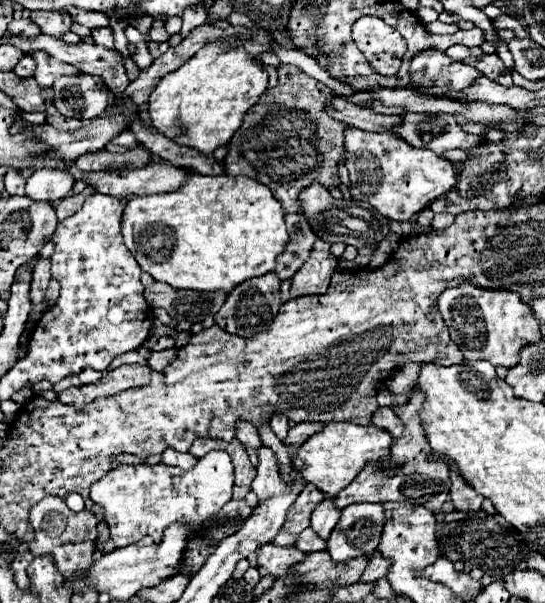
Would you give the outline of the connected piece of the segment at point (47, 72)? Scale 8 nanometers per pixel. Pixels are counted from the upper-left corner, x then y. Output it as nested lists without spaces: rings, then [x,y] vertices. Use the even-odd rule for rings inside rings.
[[[35,51],[35,53],[31,53],[31,55],[33,55],[35,63],[37,63],[33,77],[35,77],[35,81],[37,81],[41,87],[51,87],[53,81],[55,81],[57,77],[61,77],[61,75],[75,75],[75,73],[79,73],[73,65],[61,63],[61,61],[57,61],[55,57],[51,57],[51,55],[45,53],[45,51]]]

